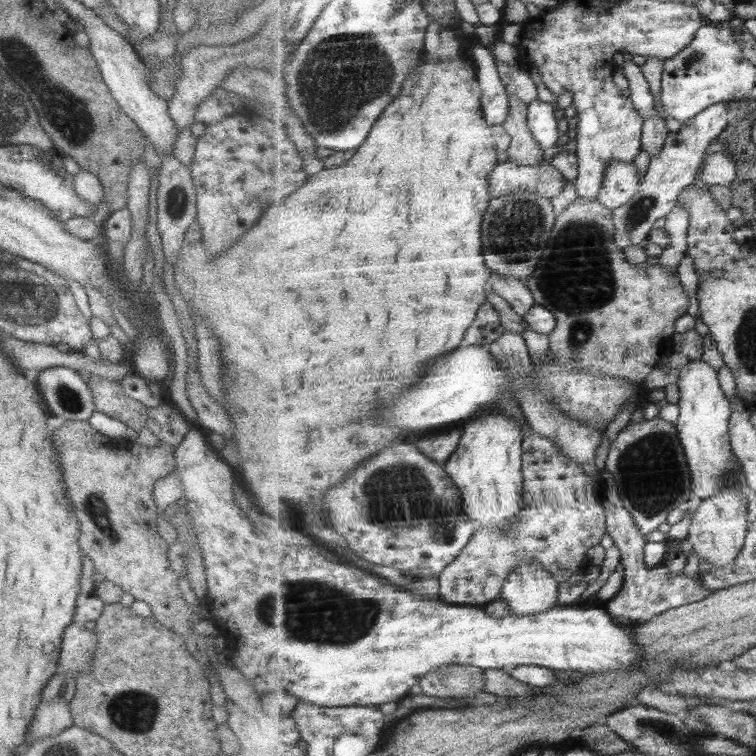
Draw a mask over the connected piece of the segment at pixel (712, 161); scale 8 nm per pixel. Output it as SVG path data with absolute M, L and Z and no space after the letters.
M715 152L704 159L702 170L693 185L695 190L709 191L713 186L731 186L737 179L737 164L725 153Z

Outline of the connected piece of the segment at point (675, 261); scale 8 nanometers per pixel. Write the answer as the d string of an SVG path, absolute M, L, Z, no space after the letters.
M678 203L678 206L666 216L666 225L663 229L669 235L669 244L661 254L659 263L669 274L675 274L681 260L687 256L689 222L691 222L689 214L689 210Z

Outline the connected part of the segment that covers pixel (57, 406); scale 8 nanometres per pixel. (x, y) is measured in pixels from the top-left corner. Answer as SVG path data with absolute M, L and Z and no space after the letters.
M65 367L39 371L36 378L40 396L52 416L87 420L95 411L93 396L80 372Z

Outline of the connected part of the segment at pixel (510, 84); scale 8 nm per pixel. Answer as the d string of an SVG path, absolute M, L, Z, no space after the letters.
M499 60L496 61L502 83L505 85L508 93L517 95L521 101L527 104L537 99L539 88L537 88L535 80L528 73L525 73L523 69L519 68L519 62L509 66L508 63Z

